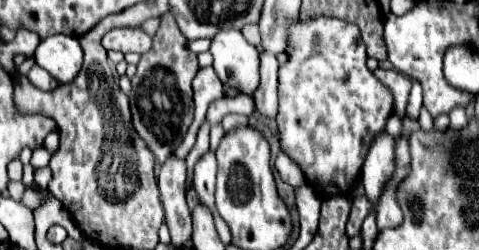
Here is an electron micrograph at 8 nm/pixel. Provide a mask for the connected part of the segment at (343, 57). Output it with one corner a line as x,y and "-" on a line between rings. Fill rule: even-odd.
319,16
319,18
309,18
309,20
301,20
295,18
293,24
289,26
289,38
287,38
287,62
279,66
279,112
277,112
277,132
279,132
279,146
281,150
303,170
307,184
321,196
321,198
331,198
331,196
349,196
351,190
355,188
357,180
361,178
361,168
365,162
365,156
369,152
369,146
373,142
373,138
385,130
387,118
393,114
395,108
395,100
393,100
393,92
383,86
373,72
367,68
367,54
365,54
365,44
361,40
361,34
357,30
355,24
349,24
345,20
339,18
327,18
327,16

